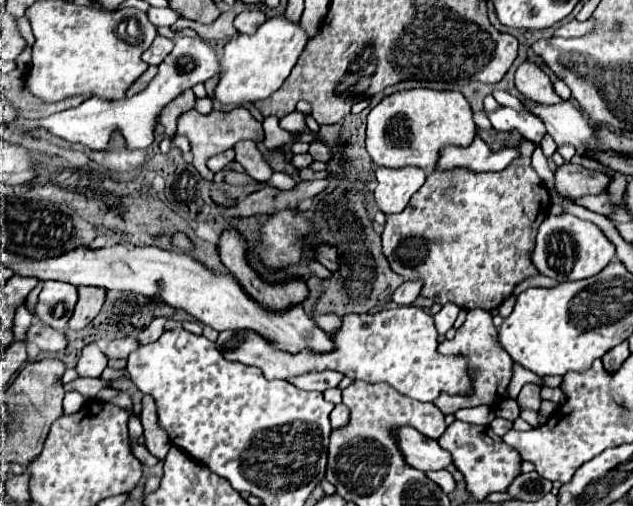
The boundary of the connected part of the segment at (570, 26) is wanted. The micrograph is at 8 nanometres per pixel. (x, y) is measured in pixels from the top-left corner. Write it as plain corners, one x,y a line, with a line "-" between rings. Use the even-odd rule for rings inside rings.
572,19
572,21
564,23
564,25
560,25
560,27
554,31
554,37
582,37
582,35
586,35
588,31
592,31
592,25
594,25
592,19
588,19
588,21
584,21
584,23

